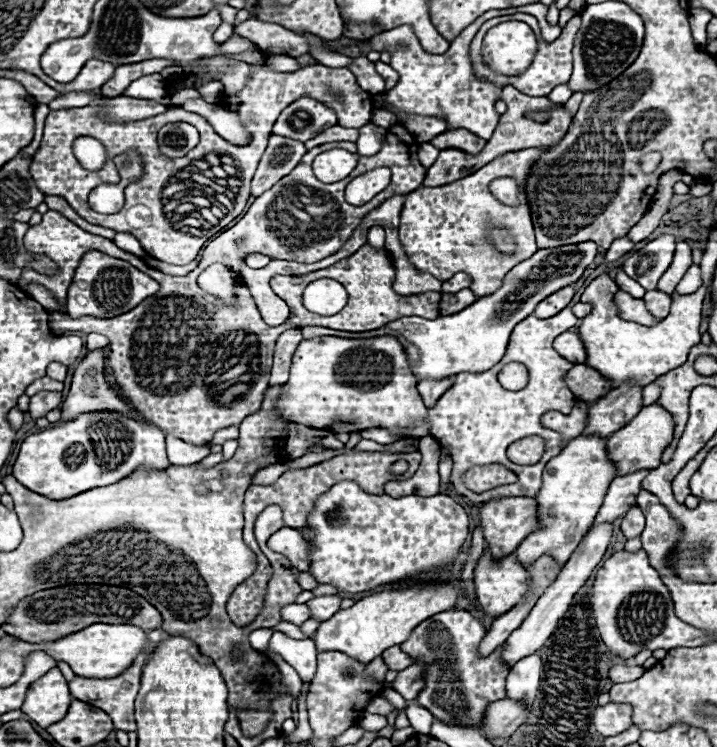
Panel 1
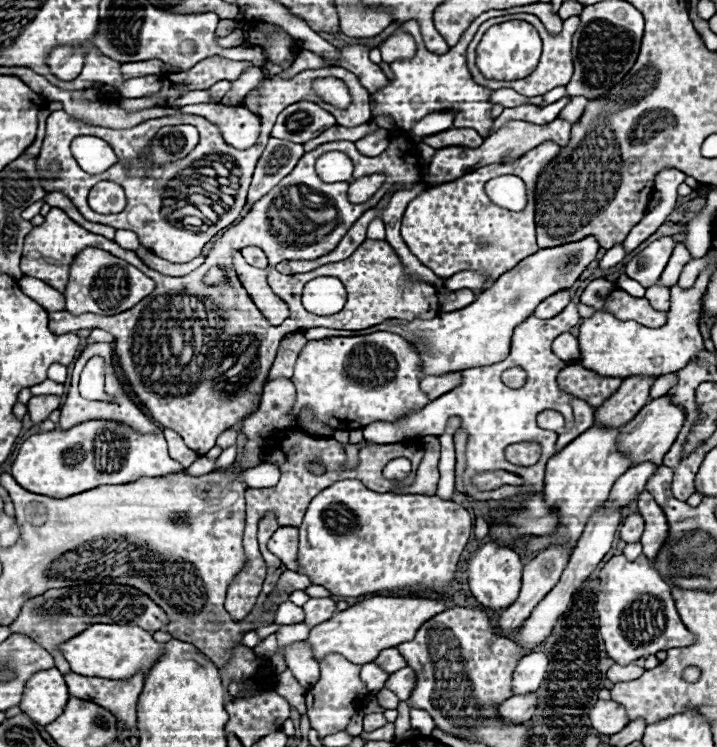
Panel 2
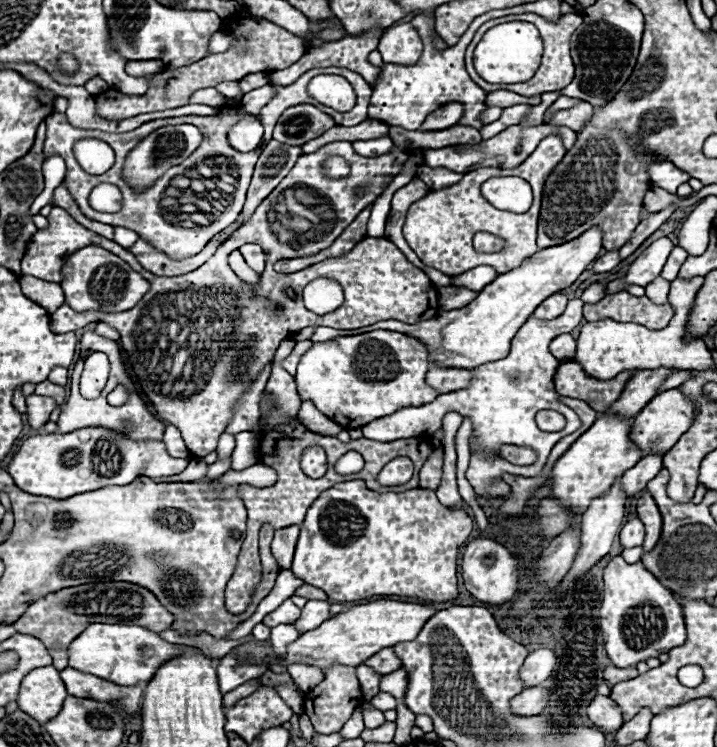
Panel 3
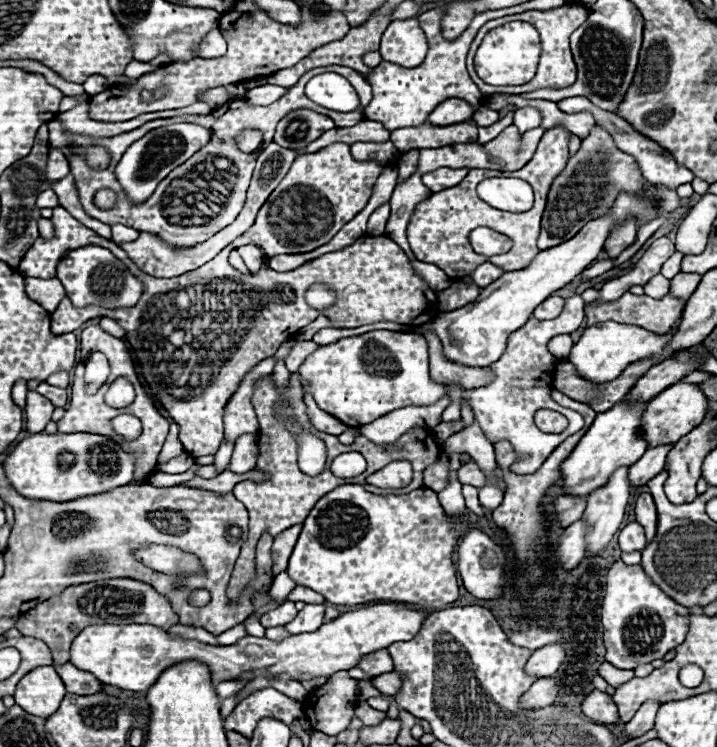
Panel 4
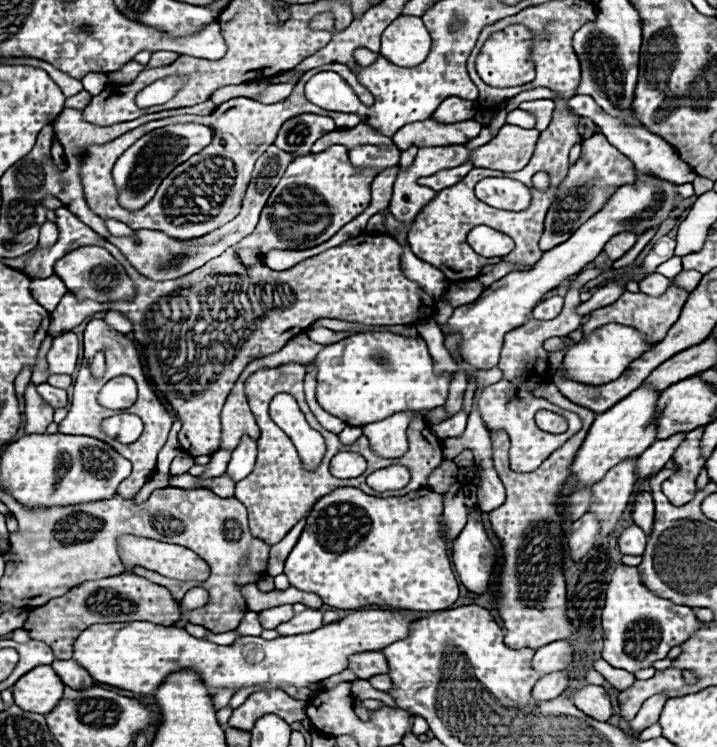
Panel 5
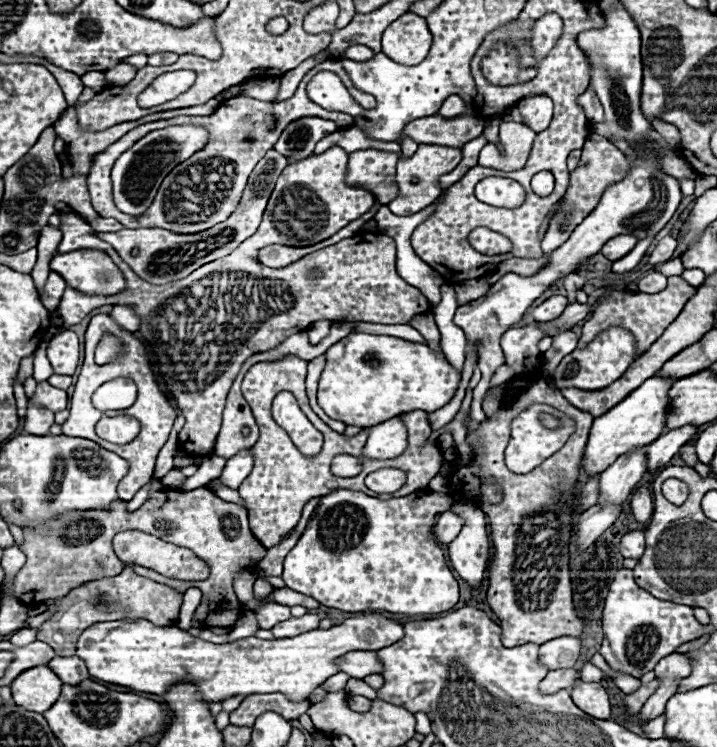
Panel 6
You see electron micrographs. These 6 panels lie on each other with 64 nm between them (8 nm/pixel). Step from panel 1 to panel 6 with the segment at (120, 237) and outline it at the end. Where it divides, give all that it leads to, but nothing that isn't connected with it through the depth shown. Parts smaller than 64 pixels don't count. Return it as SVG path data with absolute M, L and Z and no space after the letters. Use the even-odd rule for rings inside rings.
M98 216L94 222L90 222L90 226L96 230L96 232L118 232L122 230L124 226L120 222L116 222L114 218L102 218Z

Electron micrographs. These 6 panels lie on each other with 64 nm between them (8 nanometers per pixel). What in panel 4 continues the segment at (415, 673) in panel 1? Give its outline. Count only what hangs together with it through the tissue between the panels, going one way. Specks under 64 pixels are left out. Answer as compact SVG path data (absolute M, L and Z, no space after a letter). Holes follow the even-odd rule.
M390 672L390 674L380 674L376 678L372 678L372 684L382 692L382 694L390 694L394 696L394 692L400 690L400 676Z

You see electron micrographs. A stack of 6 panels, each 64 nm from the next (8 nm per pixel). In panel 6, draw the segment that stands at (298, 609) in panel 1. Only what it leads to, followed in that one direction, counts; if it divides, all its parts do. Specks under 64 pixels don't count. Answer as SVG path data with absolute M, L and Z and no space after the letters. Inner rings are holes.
M266 600L266 602L262 602L262 604L254 610L254 616L256 616L256 622L258 622L260 628L270 630L274 624L290 618L290 608L278 604L278 602Z

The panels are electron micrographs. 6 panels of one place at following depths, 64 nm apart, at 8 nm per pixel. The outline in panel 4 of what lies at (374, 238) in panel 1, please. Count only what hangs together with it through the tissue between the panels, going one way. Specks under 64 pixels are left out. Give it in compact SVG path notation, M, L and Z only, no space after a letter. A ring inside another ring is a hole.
M388 204L380 206L378 210L374 210L370 220L368 220L368 234L370 236L382 236L384 234L384 226L388 222L388 216L390 216L390 206Z

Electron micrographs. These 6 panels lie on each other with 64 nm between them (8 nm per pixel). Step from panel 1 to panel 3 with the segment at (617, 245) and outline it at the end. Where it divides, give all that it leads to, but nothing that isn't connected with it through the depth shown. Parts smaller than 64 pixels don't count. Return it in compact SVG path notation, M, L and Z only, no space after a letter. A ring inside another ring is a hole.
M606 252L602 258L596 260L596 264L594 264L592 271L594 273L604 273L612 270L612 268L618 266L618 264L620 264L620 256L618 256L618 252Z

